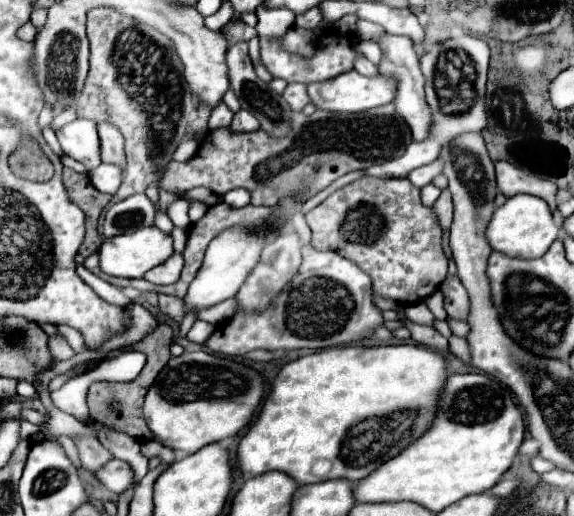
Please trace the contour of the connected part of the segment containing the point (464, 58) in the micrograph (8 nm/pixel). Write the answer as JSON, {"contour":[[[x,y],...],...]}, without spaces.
{"contour":[[[460,36],[436,44],[430,52],[420,54],[420,68],[426,78],[426,100],[434,114],[434,126],[430,144],[410,144],[404,156],[386,164],[376,164],[366,170],[368,176],[378,178],[406,178],[410,170],[430,164],[438,158],[440,148],[462,132],[480,132],[486,126],[486,72],[488,72],[490,48],[482,38]]]}

